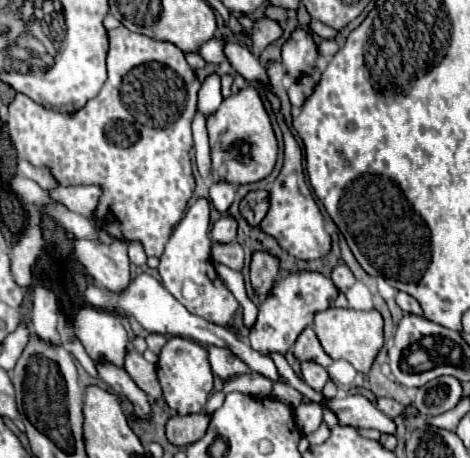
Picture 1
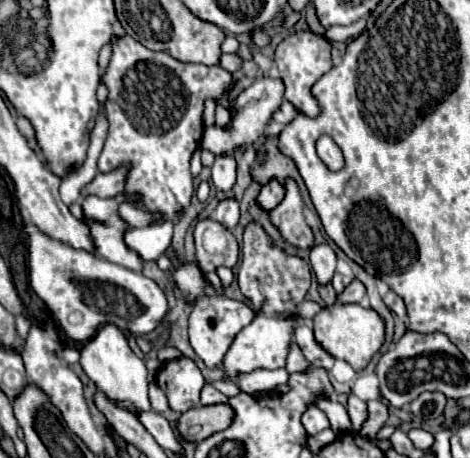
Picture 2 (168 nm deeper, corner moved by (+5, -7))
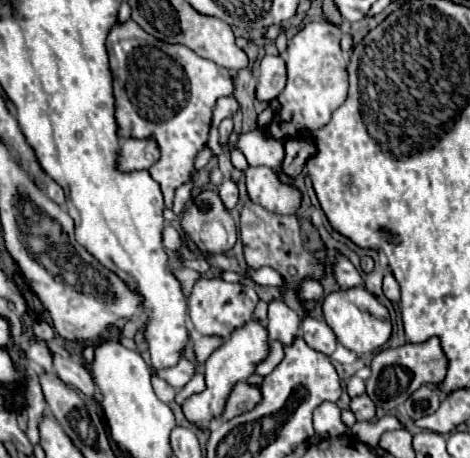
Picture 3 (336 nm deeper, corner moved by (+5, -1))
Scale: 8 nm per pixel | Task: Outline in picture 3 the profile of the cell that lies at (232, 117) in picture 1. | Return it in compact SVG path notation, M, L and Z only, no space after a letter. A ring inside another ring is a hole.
M265 55L261 61L261 75L257 81L257 97L265 103L277 99L285 89L285 61L281 55Z

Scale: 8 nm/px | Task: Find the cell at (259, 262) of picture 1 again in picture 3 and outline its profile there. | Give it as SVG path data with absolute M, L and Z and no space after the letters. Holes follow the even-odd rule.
M247 201L241 211L241 241L245 251L245 261L251 269L259 267L273 267L277 269L289 283L301 283L305 279L319 279L321 275L321 263L315 253L309 253L303 245L301 237L301 225L297 215L275 215L267 209L261 209L261 205L253 205L253 201Z

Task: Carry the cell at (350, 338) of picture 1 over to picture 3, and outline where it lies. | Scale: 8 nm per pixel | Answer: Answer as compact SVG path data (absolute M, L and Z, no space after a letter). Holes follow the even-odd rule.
M351 287L345 291L329 293L323 299L323 317L327 325L335 331L337 341L355 351L357 355L367 355L379 349L391 335L391 319L385 305L381 305L375 295L371 295L365 287Z

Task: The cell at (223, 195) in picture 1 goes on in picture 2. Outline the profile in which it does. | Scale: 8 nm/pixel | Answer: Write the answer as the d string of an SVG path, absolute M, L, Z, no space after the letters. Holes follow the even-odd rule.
M215 159L211 167L211 179L217 191L231 191L231 187L235 185L235 159Z

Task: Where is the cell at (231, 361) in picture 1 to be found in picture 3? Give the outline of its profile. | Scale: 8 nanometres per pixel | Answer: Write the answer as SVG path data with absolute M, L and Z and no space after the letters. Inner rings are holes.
M199 277L189 295L189 315L193 327L203 335L219 335L227 339L237 327L243 327L253 319L253 309L259 297L253 287L241 283L227 283L217 277Z

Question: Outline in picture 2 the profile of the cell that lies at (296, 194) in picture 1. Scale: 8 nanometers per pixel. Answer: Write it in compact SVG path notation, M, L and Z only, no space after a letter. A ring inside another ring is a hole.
M287 177L283 187L285 187L285 197L269 213L269 219L289 245L299 249L311 249L315 245L315 235L305 221L303 199L297 189L297 183L291 177Z

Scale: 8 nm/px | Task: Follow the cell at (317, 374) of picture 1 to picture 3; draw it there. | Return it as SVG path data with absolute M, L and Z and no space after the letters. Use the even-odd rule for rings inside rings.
M279 299L269 301L267 325L265 325L269 339L277 339L283 345L289 345L289 341L293 341L293 337L297 337L299 325L301 325L301 319L291 307L287 307Z

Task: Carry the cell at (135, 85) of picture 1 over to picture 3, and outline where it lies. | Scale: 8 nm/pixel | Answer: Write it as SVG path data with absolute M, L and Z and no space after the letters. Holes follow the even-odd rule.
M133 19L125 23L115 23L107 37L107 53L113 73L113 89L115 89L115 117L119 123L119 135L121 137L153 137L159 143L161 159L157 165L149 169L151 177L161 185L163 197L167 207L173 207L173 195L175 189L191 179L191 173L195 169L195 157L205 147L211 127L211 111L219 97L231 97L233 95L233 77L229 69L219 67L217 63L199 57L195 51L191 51L185 45L167 45L147 31L143 31Z

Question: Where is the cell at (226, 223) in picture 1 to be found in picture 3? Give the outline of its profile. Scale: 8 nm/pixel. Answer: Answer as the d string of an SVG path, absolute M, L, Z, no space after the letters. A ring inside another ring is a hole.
M229 179L223 181L217 191L219 191L219 195L221 195L227 209L233 209L237 205L237 185L233 181L229 181Z

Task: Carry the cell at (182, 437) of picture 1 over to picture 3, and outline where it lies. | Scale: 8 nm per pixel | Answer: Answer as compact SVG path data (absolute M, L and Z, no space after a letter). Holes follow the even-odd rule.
M239 381L233 387L233 393L229 395L229 401L225 405L225 413L221 415L221 419L233 419L241 413L251 411L257 403L261 401L261 391L255 385L249 385L245 381Z

